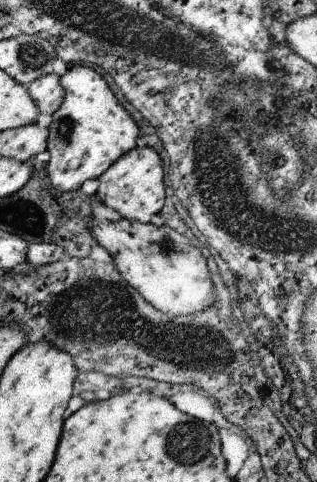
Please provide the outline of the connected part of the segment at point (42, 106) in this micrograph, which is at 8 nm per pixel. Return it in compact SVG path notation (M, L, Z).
M47 75L47 77L39 77L37 81L33 81L31 85L25 87L31 95L31 99L35 101L35 105L39 107L39 111L43 115L53 115L65 99L65 89L61 85L61 77L59 75Z

